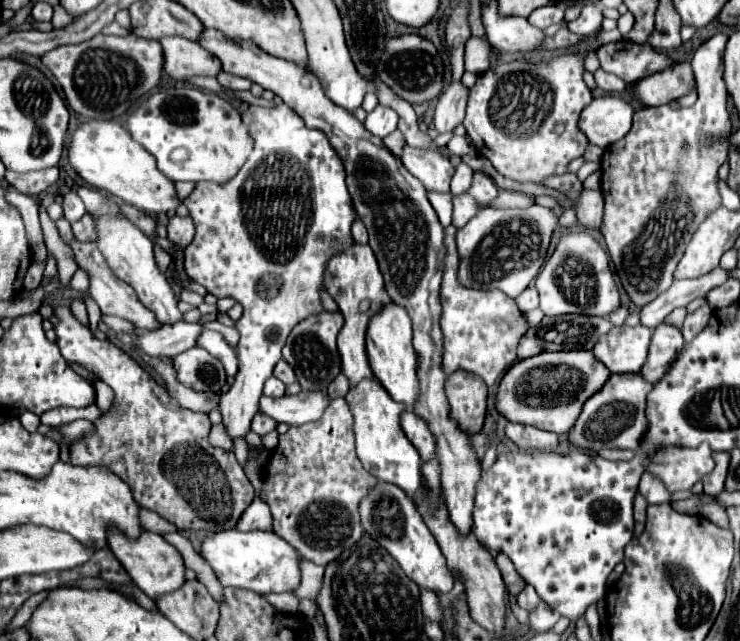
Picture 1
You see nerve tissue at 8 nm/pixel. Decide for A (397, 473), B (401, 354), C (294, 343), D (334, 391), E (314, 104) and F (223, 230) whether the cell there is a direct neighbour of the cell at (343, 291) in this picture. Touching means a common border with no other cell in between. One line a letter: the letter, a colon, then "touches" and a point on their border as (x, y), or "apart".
A: touches (361, 381)
B: touches (365, 341)
C: touches (336, 340)
D: touches (346, 379)
E: touches (380, 273)
F: touches (328, 262)

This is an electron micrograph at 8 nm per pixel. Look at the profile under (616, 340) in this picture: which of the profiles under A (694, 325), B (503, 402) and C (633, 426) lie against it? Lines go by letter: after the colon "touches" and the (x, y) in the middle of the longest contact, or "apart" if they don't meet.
A: apart
B: touches (601, 361)
C: touches (625, 372)

